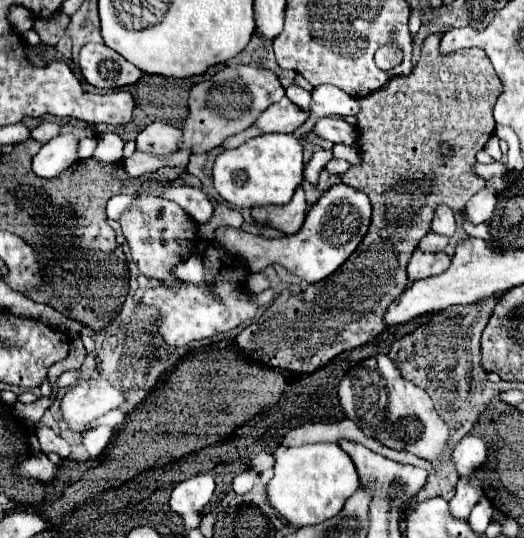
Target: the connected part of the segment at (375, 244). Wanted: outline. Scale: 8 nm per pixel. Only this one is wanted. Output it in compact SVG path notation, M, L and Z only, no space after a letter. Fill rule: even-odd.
M428 36L422 44L420 62L408 76L396 76L386 88L360 100L362 110L356 118L362 136L362 166L350 166L340 178L344 184L368 194L374 208L370 230L356 252L330 276L330 280L310 284L308 290L298 294L284 290L260 320L254 320L236 336L234 342L248 362L296 374L312 374L340 352L354 350L374 340L386 328L386 308L408 286L406 264L418 240L430 232L436 206L448 204L454 212L460 212L466 202L486 186L484 178L472 174L472 166L476 164L476 152L486 146L494 132L492 110L502 94L502 82L480 48L466 48L444 56L438 46L440 36Z

